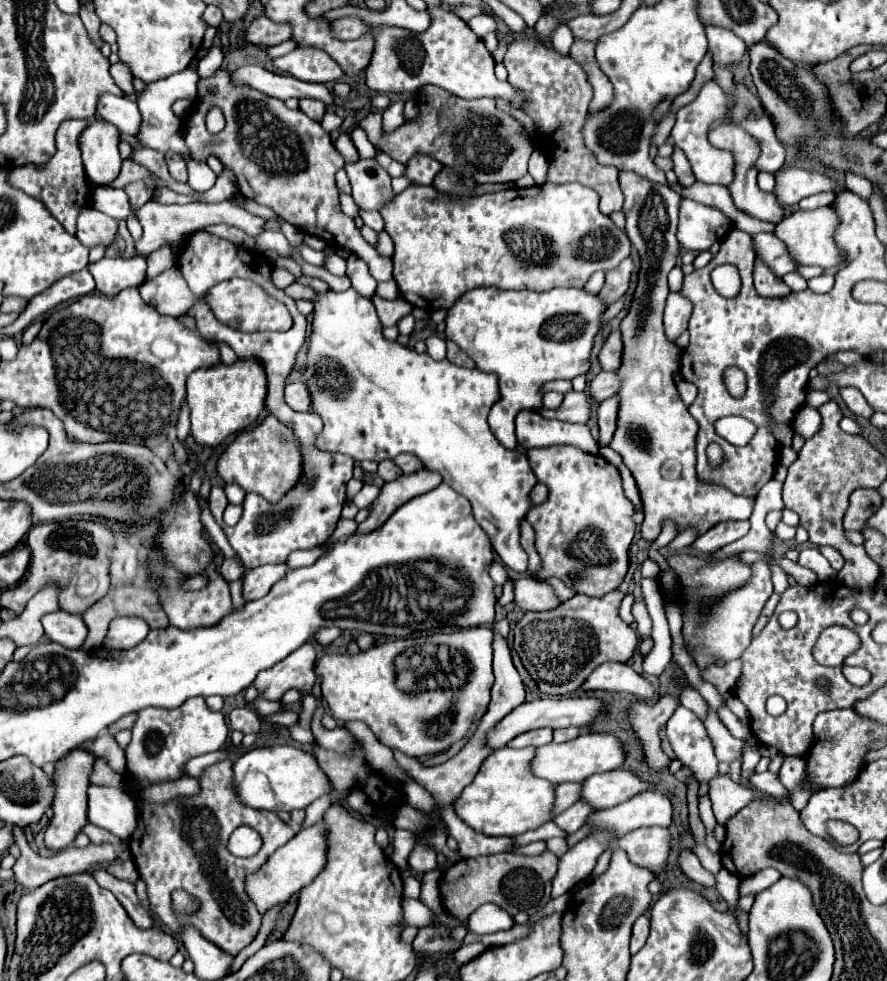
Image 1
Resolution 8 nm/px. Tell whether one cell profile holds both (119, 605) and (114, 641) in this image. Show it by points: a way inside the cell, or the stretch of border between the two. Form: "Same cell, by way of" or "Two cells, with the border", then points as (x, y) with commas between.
Two cells, with the border (102, 647), (105, 638), (107, 637), (109, 624), (115, 618), (138, 616), (140, 619), (143, 619), (145, 620), (145, 622), (147, 622), (150, 629)

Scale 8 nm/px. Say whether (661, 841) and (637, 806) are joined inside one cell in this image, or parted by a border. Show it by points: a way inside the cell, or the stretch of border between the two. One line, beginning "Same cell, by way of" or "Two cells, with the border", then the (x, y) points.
Two cells, with the border (616, 839), (619, 839), (621, 836), (624, 836), (625, 834), (628, 834), (629, 832), (636, 830), (637, 828), (651, 826), (660, 826), (668, 828)

